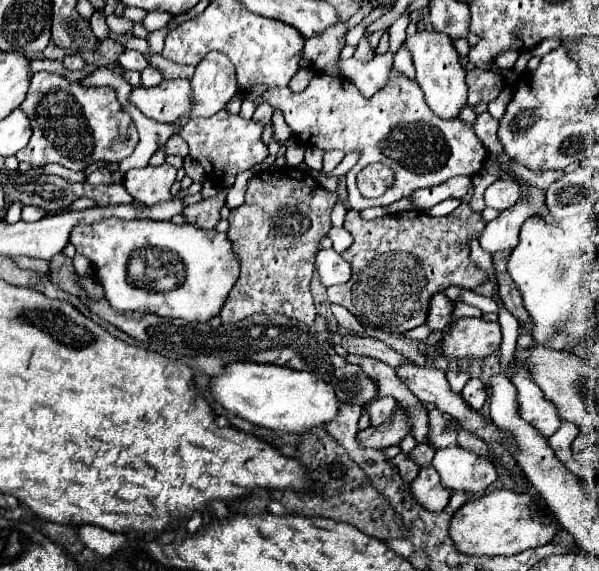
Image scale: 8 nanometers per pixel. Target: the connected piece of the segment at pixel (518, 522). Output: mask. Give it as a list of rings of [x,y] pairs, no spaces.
[[[494,491],[480,499],[470,499],[450,523],[450,537],[454,539],[458,551],[468,555],[516,555],[526,549],[534,549],[540,545],[548,545],[554,541],[554,531],[558,531],[558,523],[546,519],[534,503],[530,503],[530,495],[516,491]]]

